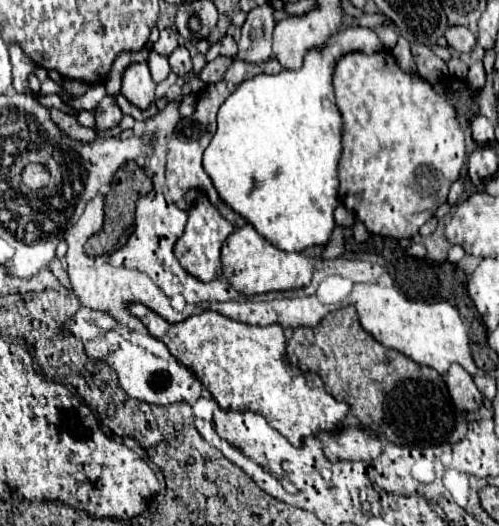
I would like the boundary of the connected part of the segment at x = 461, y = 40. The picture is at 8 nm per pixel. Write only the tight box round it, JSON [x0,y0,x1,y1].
[444,26,476,52]

